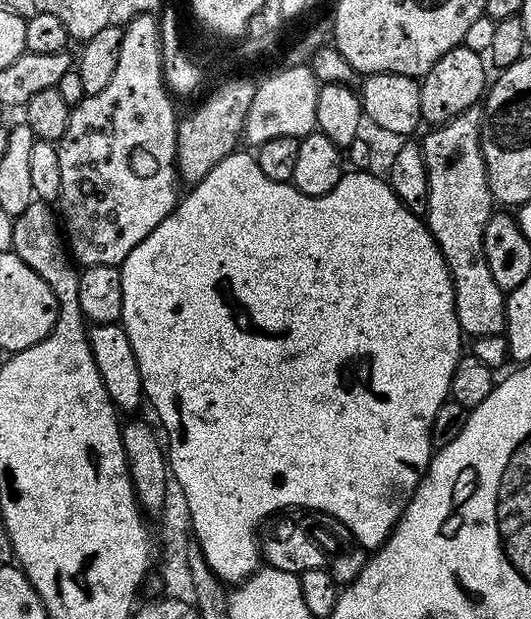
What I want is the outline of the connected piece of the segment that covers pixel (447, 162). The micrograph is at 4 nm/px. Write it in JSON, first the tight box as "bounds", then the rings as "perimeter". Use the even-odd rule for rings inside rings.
{"bounds":[422,107,506,339],"perimeter":[[[473,107],[465,113],[459,113],[445,125],[429,128],[422,140],[424,158],[426,159],[426,175],[430,187],[430,203],[426,224],[432,232],[432,238],[438,243],[438,251],[442,251],[442,259],[446,259],[446,267],[450,271],[450,279],[454,287],[454,311],[458,315],[461,334],[465,338],[475,339],[482,335],[498,335],[506,329],[506,290],[494,283],[494,275],[490,275],[490,266],[486,263],[486,251],[482,247],[482,235],[486,223],[494,212],[492,192],[488,186],[486,167],[480,150],[480,118],[479,108]]]}

